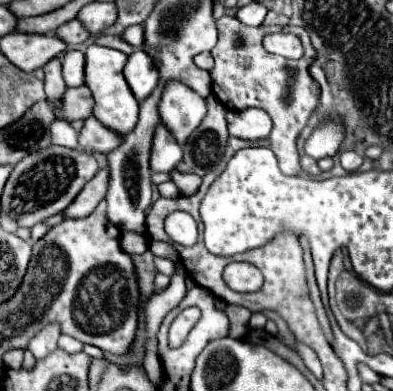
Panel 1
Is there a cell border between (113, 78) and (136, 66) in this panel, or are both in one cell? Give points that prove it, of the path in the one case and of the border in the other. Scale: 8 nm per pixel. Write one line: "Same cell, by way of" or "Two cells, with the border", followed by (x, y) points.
Two cells, with the border (128, 55), (128, 60), (123, 68), (123, 74), (132, 95), (140, 103)

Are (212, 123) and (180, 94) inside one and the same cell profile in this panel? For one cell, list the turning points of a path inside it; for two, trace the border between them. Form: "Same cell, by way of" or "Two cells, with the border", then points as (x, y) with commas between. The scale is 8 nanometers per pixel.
Two cells, with the border (183, 146), (187, 143), (189, 136), (191, 136), (191, 134), (199, 127), (201, 120), (203, 120), (203, 118), (207, 115), (206, 98)

